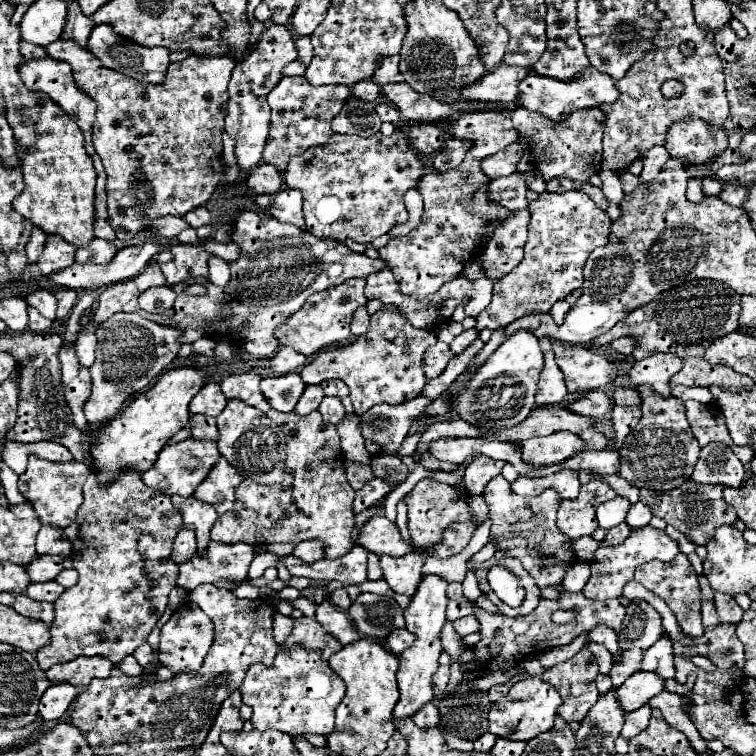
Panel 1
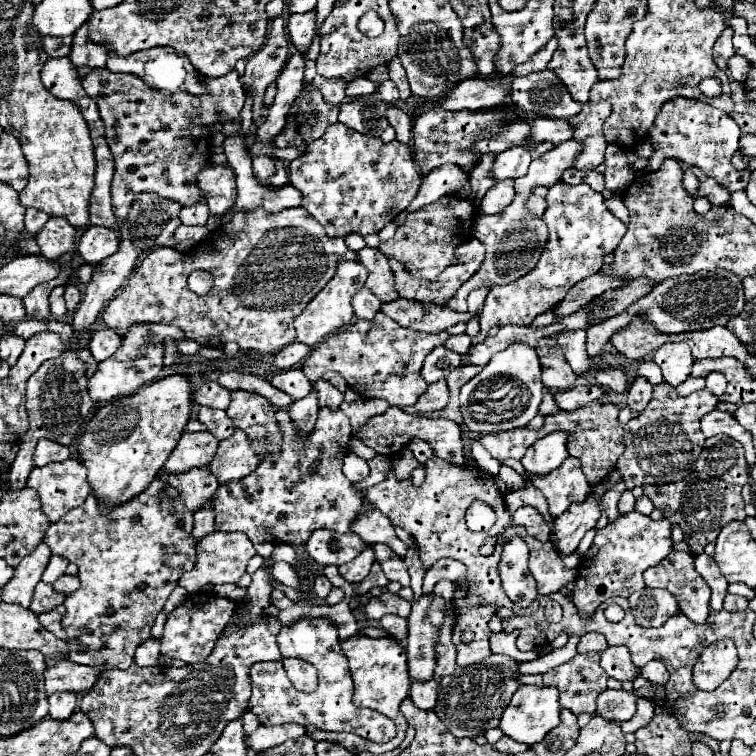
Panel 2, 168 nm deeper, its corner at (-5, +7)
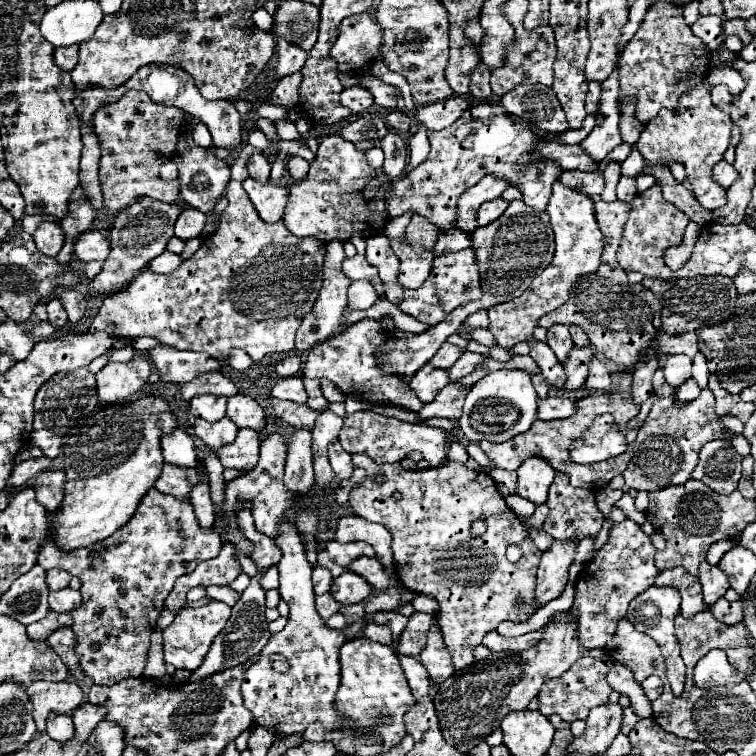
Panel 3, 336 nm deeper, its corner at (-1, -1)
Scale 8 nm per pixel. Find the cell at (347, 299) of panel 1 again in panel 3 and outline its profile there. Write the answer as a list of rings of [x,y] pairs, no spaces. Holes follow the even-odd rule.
[[[328,241],[326,243],[326,259],[324,259],[324,283],[322,283],[320,295],[318,295],[312,311],[304,317],[302,325],[296,331],[296,349],[298,351],[310,351],[312,347],[320,345],[328,337],[334,337],[342,331],[344,317],[346,317],[346,291],[352,283],[340,269],[344,259],[346,259],[346,255],[342,249],[342,241]]]

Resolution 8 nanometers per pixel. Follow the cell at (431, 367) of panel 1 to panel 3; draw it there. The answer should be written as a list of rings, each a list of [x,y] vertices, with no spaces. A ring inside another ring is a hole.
[[[424,365],[422,369],[418,369],[418,373],[414,373],[414,377],[410,379],[410,387],[414,389],[414,393],[420,397],[420,401],[428,403],[436,397],[436,393],[446,387],[450,383],[448,379],[448,371],[446,369],[434,369],[432,365]]]

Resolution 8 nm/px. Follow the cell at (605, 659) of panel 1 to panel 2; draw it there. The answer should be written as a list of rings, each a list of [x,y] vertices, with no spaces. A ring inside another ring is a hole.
[[[608,647],[602,653],[602,661],[600,661],[602,669],[606,671],[608,677],[618,679],[618,681],[634,681],[636,679],[636,665],[632,663],[630,651],[626,647]]]

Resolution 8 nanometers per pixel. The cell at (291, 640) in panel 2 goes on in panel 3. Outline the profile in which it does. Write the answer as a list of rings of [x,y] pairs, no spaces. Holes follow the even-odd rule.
[[[282,523],[276,545],[282,551],[282,559],[278,563],[280,595],[290,605],[290,615],[286,627],[270,637],[270,641],[258,655],[258,661],[246,671],[246,677],[242,681],[242,697],[246,709],[250,709],[256,725],[262,725],[276,737],[304,733],[308,725],[322,723],[330,731],[342,729],[342,733],[358,735],[364,743],[380,741],[378,733],[374,733],[372,729],[360,729],[358,725],[350,723],[344,715],[338,713],[334,705],[334,697],[340,687],[338,649],[342,647],[346,637],[340,629],[326,627],[326,621],[316,611],[316,595],[312,591],[310,579],[312,565],[306,561],[306,549],[298,529],[294,529],[294,525],[290,523]],[[272,653],[280,653],[288,659],[290,669],[286,673],[278,673],[272,669]]]

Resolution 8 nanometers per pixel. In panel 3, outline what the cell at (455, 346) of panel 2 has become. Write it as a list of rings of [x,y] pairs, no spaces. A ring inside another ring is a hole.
[[[444,343],[444,345],[438,349],[438,353],[432,357],[430,365],[440,367],[440,369],[450,369],[450,365],[454,365],[462,353],[464,353],[464,351],[462,351],[460,347],[456,347],[456,345],[452,345],[452,343]]]

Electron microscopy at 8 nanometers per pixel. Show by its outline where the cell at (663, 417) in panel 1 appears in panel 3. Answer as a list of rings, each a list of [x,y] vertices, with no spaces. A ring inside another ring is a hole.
[[[704,389],[694,401],[686,403],[674,397],[656,399],[646,421],[638,429],[634,443],[630,443],[634,457],[622,473],[626,485],[638,491],[654,493],[670,485],[686,483],[698,463],[698,451],[704,447],[704,443],[720,439],[722,431],[724,427],[718,423],[718,415],[714,413],[714,395],[710,389]]]

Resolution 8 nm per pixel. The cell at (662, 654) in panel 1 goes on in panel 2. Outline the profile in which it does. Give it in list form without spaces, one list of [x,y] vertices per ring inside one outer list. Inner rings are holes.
[[[650,661],[640,669],[640,673],[644,679],[648,679],[654,685],[664,685],[668,681],[668,669],[660,661]]]

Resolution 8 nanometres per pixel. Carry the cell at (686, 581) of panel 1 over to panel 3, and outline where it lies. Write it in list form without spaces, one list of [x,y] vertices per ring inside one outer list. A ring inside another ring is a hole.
[[[682,567],[660,571],[654,585],[658,585],[658,587],[670,585],[682,595],[682,605],[680,605],[682,617],[694,617],[696,613],[706,609],[706,605],[702,601],[702,587],[700,587],[698,577],[686,573],[686,569],[682,569]]]

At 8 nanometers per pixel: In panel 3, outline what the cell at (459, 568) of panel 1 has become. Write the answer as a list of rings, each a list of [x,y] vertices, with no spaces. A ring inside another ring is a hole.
[[[436,615],[432,619],[432,627],[428,631],[426,647],[420,653],[420,661],[426,667],[426,671],[428,671],[428,675],[430,675],[430,679],[434,683],[442,683],[442,681],[446,681],[454,673],[452,657],[450,657],[450,653],[446,649],[446,643],[442,639],[442,631],[438,629]]]

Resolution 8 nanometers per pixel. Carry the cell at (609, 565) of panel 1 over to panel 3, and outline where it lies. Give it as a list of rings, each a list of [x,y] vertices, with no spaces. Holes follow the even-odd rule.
[[[630,519],[612,525],[604,547],[580,571],[574,605],[570,609],[576,615],[578,639],[586,649],[604,647],[616,629],[616,621],[626,615],[628,603],[654,585],[654,579],[658,575],[654,553],[654,545],[640,525]]]

